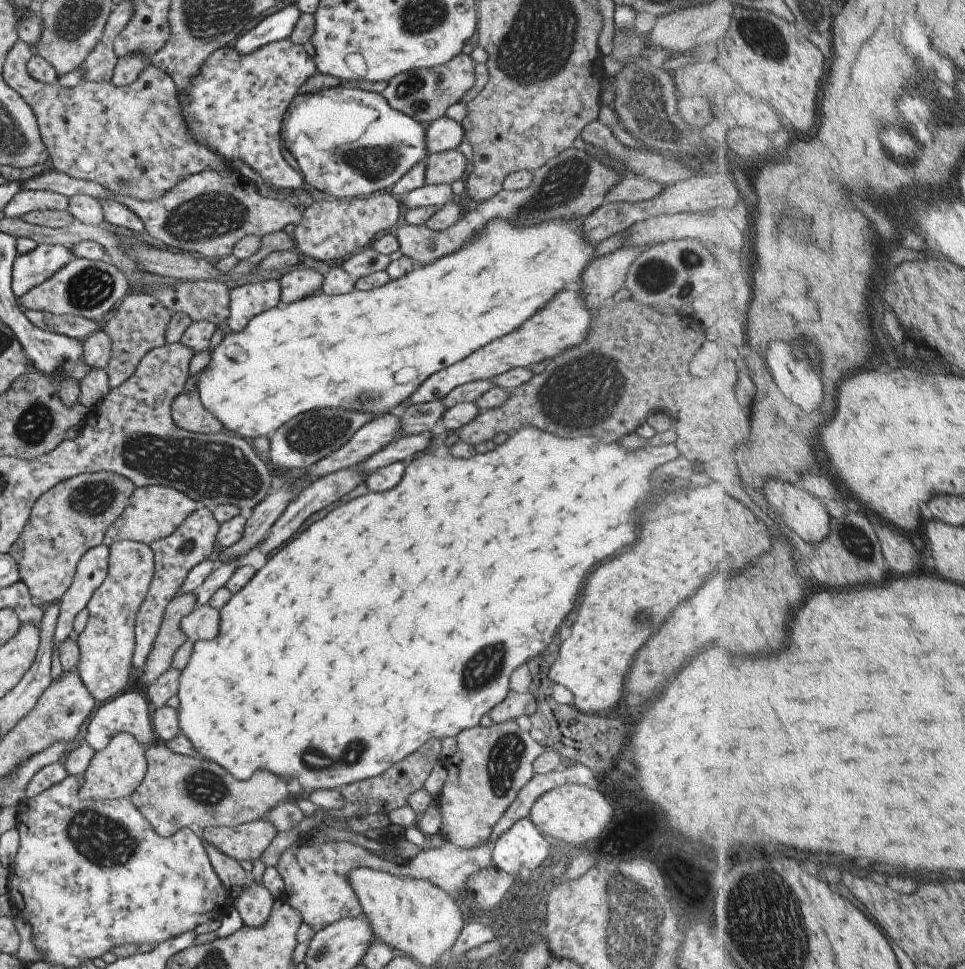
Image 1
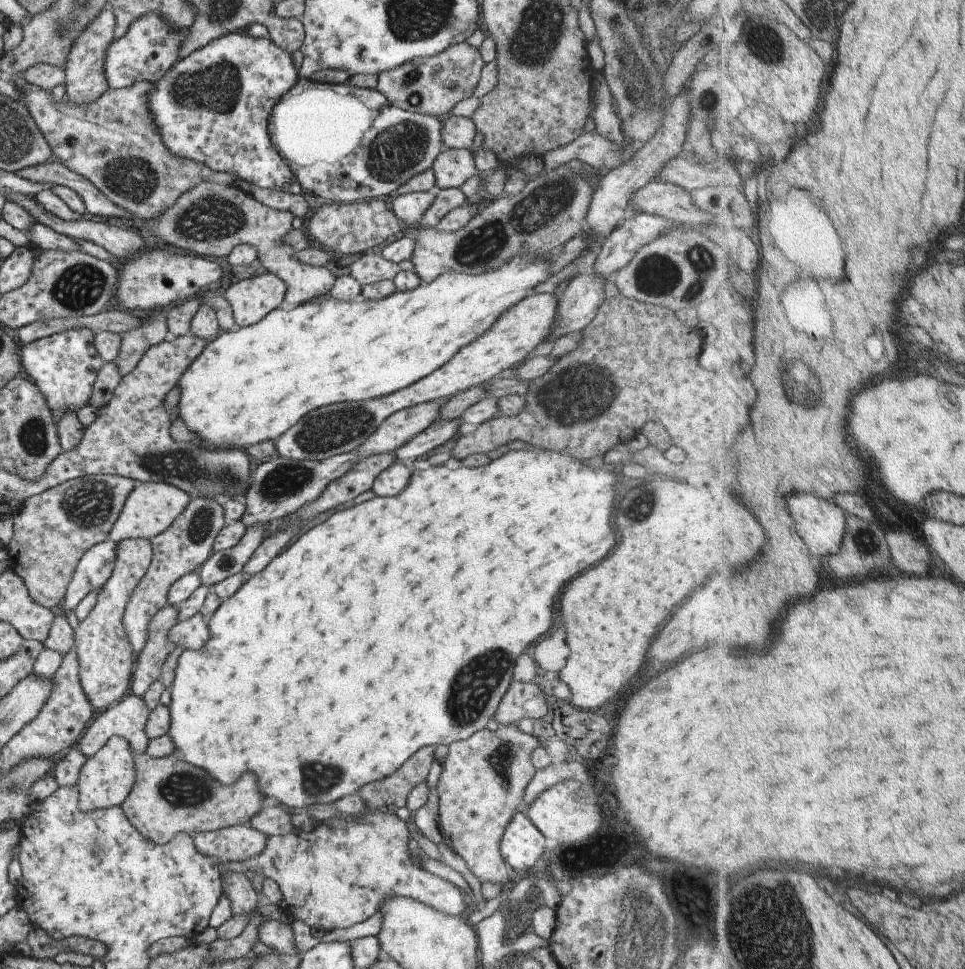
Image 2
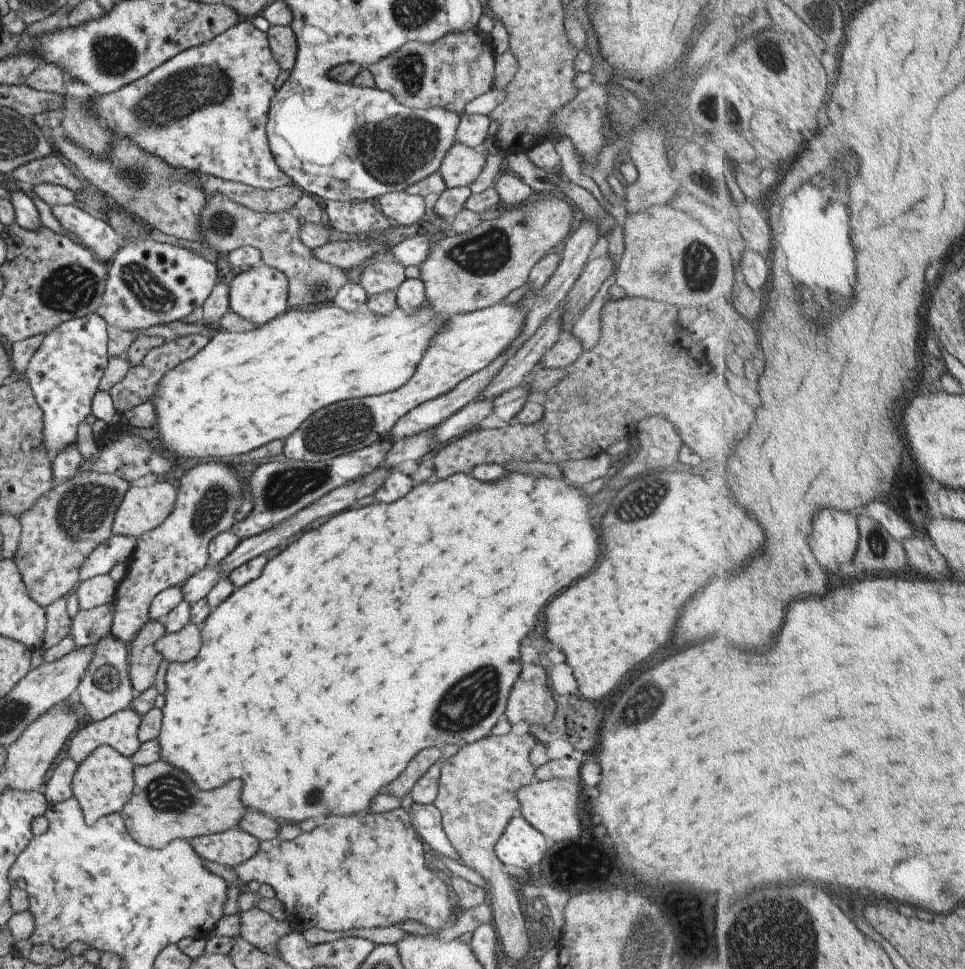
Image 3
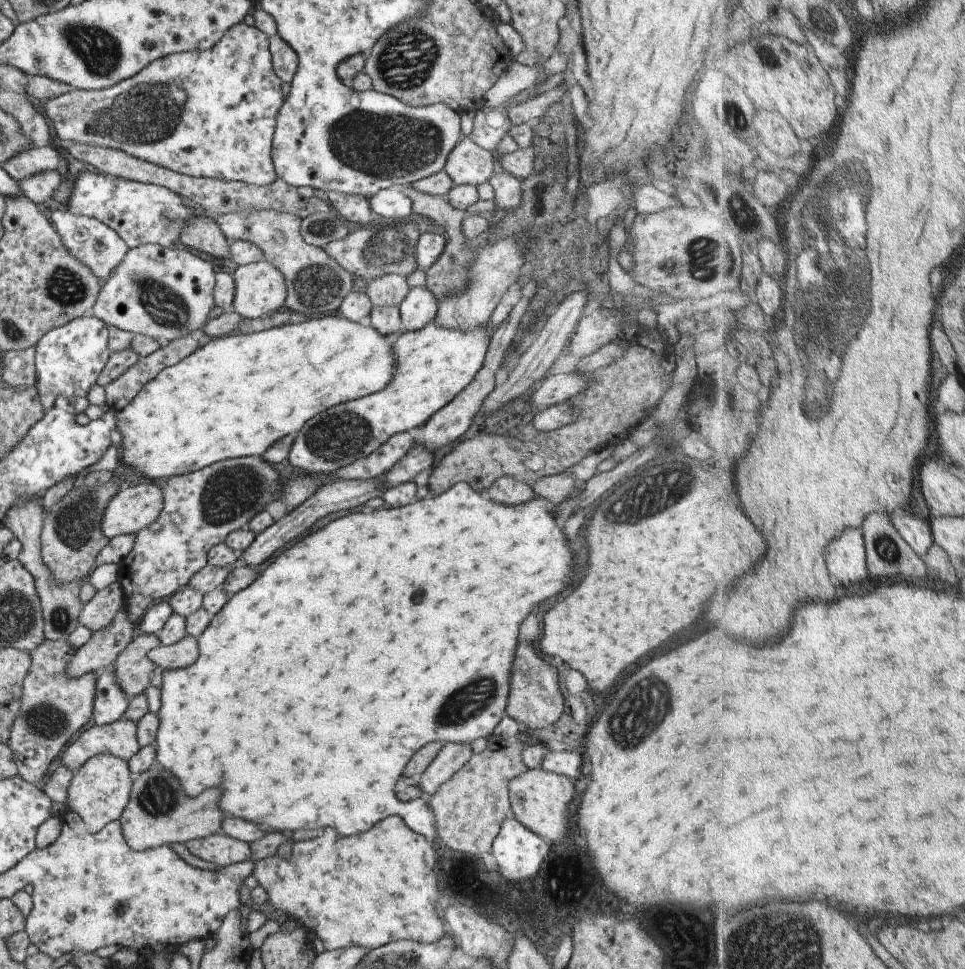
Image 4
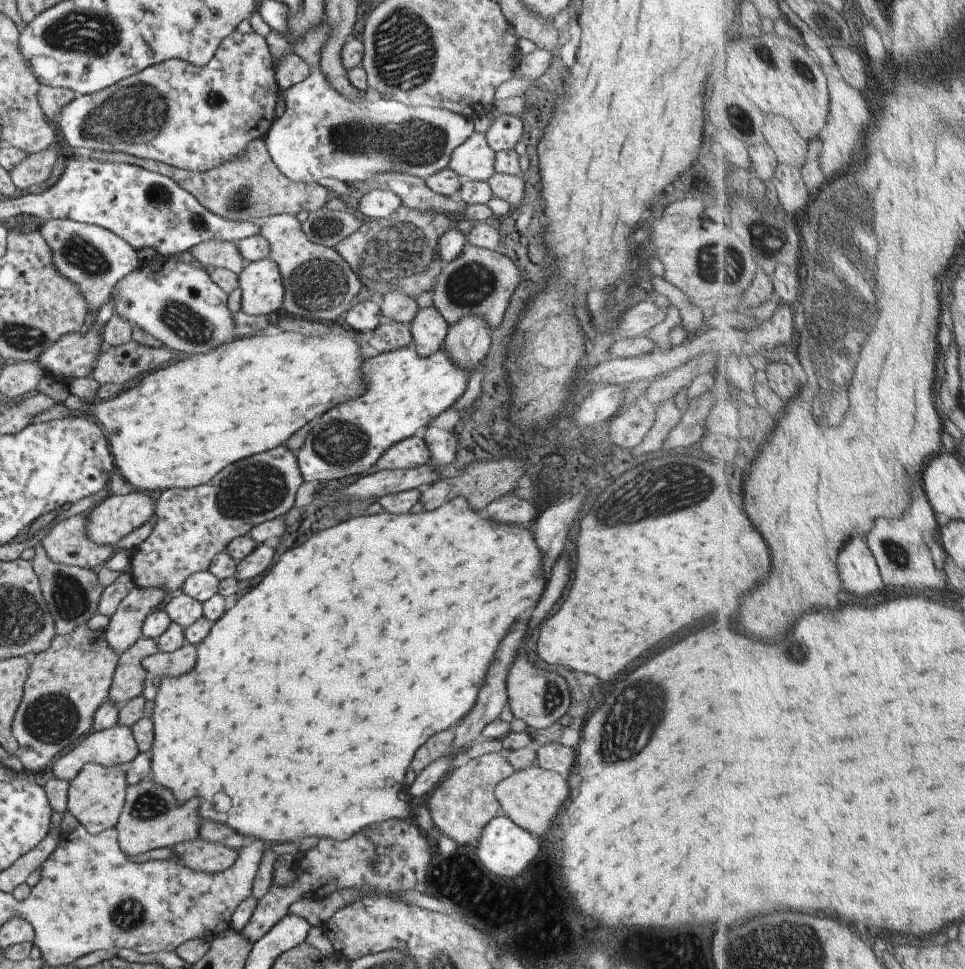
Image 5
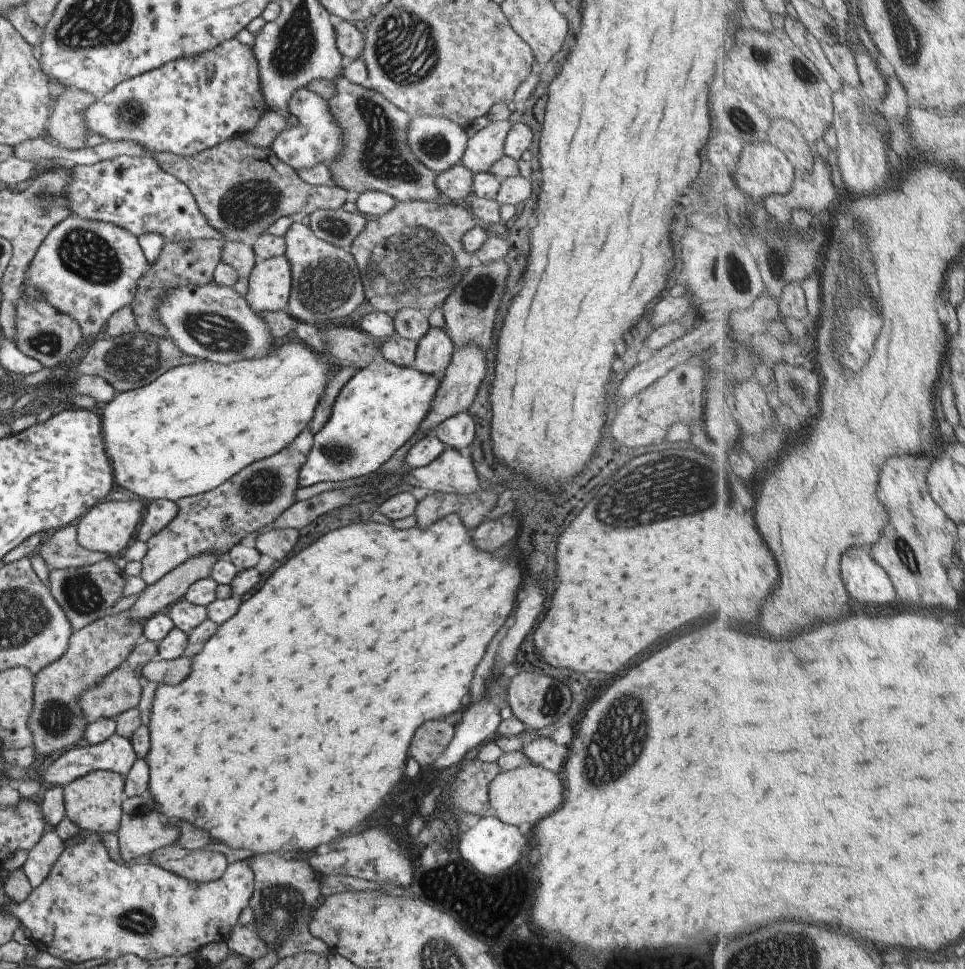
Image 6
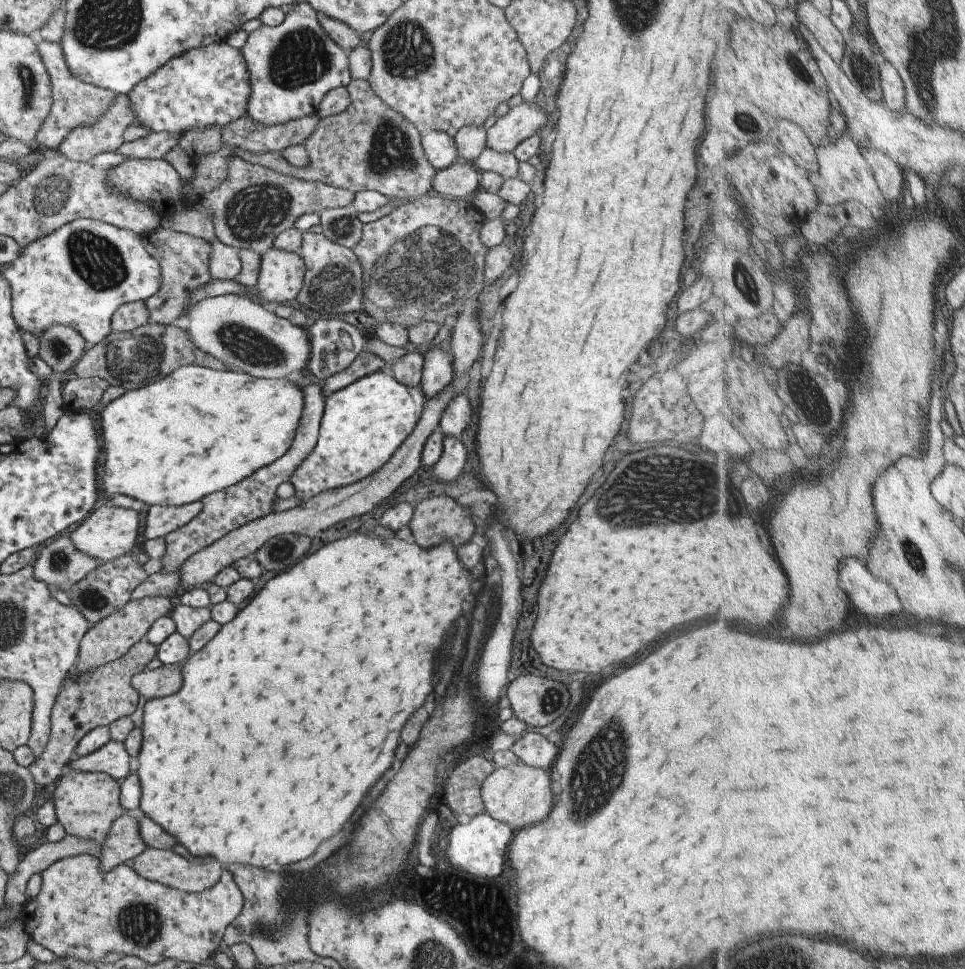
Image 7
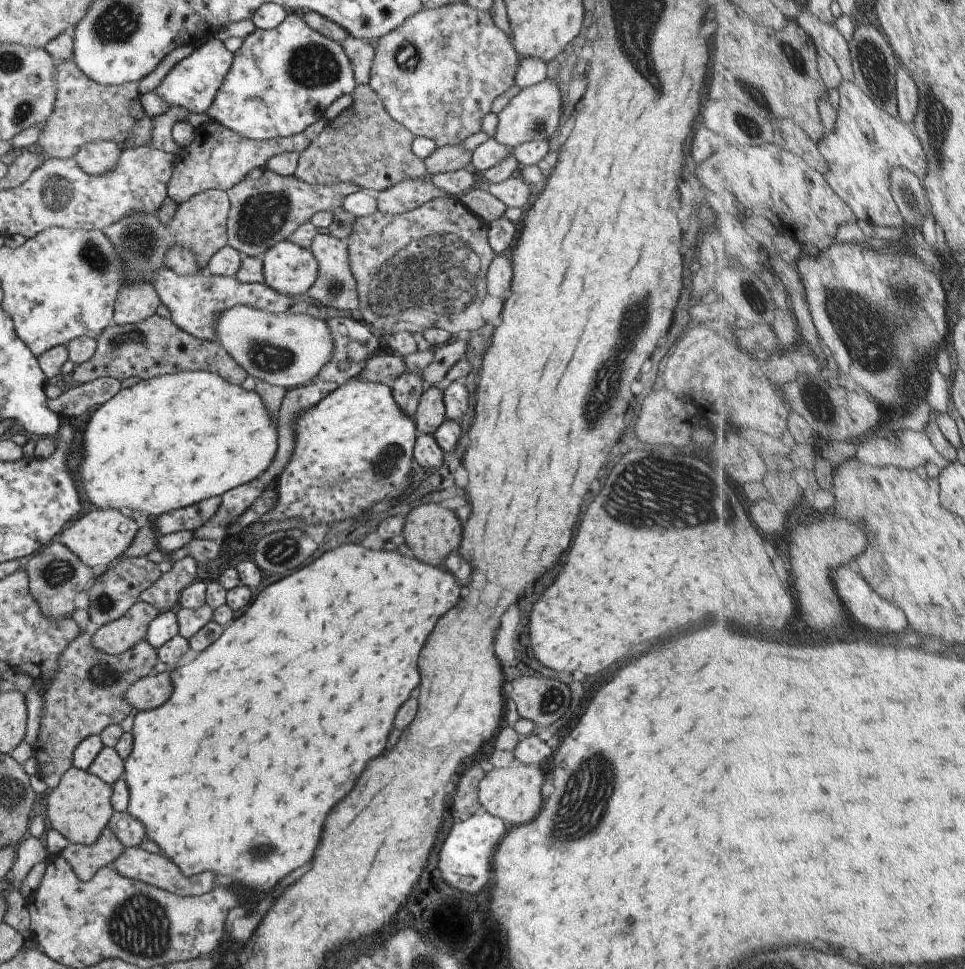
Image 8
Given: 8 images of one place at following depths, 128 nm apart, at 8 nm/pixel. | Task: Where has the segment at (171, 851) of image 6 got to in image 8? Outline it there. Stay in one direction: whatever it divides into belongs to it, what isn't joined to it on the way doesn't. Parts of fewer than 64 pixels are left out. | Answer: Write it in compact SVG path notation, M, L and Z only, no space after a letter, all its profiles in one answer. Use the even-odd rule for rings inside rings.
M137 847L124 848L124 852L111 864L117 873L121 876L132 879L141 880L145 884L151 884L151 886L157 886L157 888L163 888L167 892L175 892L177 896L185 896L185 894L195 894L200 896L210 892L211 888L214 888L213 884L219 882L215 880L215 874L213 872L201 872L201 874L195 874L192 876L184 876L179 868L165 856L158 854L151 854L141 850ZM215 880L215 882L213 882Z

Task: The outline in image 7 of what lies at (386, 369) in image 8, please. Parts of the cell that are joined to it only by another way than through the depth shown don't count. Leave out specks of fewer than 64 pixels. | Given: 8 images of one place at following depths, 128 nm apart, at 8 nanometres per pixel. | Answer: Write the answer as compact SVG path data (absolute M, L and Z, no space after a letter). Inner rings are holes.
M361 351L347 367L320 382L320 394L325 400L325 397L338 392L355 380L388 367L388 362L378 360L373 354Z

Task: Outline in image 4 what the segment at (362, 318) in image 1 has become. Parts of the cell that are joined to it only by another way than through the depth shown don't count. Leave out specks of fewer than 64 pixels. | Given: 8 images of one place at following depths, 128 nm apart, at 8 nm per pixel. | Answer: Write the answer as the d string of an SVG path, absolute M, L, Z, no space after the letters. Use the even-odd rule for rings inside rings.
M338 313L323 316L320 314L310 315L310 317L307 315L307 318L311 318L311 320L303 320L303 322L299 322L299 324L283 324L283 326L271 327L267 330L261 330L261 332L249 334L237 332L229 334L229 336L206 339L200 343L195 349L195 352L191 352L189 356L177 361L177 364L162 368L159 374L156 374L149 382L145 383L144 386L141 387L141 390L129 400L127 406L123 406L123 408L112 408L107 402L99 406L88 404L84 413L89 420L97 420L101 418L103 412L109 412L109 414L113 416L113 420L117 420L114 429L117 430L122 437L121 442L117 445L120 449L120 464L128 466L145 478L152 480L168 479L172 476L183 476L183 474L189 474L189 472L197 472L197 470L209 466L209 464L213 464L213 462L219 462L219 460L261 455L275 440L279 440L281 436L295 434L295 432L297 432L309 418L313 418L317 412L323 412L323 410L327 410L329 406L339 404L339 402L352 401L365 395L375 394L375 392L383 390L383 388L391 382L391 378L393 378L393 374L395 374L395 356L393 356L393 350L391 350L391 344L394 338L381 336L377 330L373 330L366 322L359 324L349 322L349 320L345 320L345 318Z

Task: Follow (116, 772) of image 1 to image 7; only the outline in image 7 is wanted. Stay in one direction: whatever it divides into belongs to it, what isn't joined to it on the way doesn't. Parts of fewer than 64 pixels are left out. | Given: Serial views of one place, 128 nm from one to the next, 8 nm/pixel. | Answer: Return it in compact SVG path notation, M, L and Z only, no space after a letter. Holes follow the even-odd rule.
M69 769L65 770L55 783L52 804L57 823L63 826L66 835L104 842L111 824L125 812L118 802L119 782L104 773L83 773Z

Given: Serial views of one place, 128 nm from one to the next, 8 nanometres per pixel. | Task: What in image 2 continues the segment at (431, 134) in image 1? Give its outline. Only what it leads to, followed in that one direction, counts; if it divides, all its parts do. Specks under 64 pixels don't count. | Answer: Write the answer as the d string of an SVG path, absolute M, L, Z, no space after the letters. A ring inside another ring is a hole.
M446 115L441 121L441 142L443 148L468 149L477 134L471 118Z

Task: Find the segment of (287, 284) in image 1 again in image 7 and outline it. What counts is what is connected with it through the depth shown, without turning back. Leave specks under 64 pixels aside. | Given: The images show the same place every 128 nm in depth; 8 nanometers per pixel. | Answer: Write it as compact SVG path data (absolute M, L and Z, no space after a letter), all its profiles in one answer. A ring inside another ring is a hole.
M303 231L297 254L304 267L302 284L295 296L301 306L317 312L321 318L362 309L362 268L351 249L326 240L321 234Z

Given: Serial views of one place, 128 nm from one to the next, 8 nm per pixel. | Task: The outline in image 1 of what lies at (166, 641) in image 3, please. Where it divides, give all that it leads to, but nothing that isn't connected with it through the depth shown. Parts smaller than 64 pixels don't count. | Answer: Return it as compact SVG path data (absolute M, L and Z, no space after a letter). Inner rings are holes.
M209 604L195 607L181 618L179 628L190 642L211 640L219 630L219 611Z

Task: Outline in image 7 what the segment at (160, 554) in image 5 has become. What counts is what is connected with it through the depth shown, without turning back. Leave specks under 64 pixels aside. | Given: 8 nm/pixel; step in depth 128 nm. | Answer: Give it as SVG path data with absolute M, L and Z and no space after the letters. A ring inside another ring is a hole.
M303 378L300 384L304 392L304 410L302 411L297 429L290 448L271 464L267 464L224 490L203 496L200 502L200 512L185 525L169 532L163 537L164 552L161 559L161 573L177 573L181 564L194 553L206 548L209 544L223 537L227 532L233 531L246 523L262 518L272 513L275 490L279 484L287 482L313 451L318 438L319 424L324 408L323 396L320 394L320 382L311 378Z

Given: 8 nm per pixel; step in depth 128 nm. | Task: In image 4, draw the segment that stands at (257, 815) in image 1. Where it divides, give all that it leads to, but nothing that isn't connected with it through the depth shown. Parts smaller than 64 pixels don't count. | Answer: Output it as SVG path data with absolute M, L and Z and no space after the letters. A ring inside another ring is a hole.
M152 765L145 772L133 776L129 800L118 818L123 840L133 850L145 850L163 844L186 843L191 839L217 833L223 818L223 812L219 808L215 818L215 802L219 800L219 796L219 788L209 788L201 792L201 796L185 796L179 780L173 774Z

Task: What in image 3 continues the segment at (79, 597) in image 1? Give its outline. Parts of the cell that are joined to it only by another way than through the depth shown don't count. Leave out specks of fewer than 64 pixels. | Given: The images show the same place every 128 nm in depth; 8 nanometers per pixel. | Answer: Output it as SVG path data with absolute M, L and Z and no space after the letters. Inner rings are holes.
M111 535L91 551L79 568L79 582L101 576L116 565L129 561L135 548L136 539L125 535Z

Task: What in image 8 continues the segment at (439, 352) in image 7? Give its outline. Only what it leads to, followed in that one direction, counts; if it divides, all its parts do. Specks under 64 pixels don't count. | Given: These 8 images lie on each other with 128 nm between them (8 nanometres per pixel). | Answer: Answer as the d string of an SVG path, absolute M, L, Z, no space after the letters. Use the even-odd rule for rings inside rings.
M443 384L425 387L419 398L413 415L418 433L433 435L434 431L444 422Z

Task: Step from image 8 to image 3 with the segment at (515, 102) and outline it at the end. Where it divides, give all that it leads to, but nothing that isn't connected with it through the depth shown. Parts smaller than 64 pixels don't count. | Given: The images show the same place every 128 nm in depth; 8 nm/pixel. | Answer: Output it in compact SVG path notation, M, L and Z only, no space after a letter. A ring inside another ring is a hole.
M454 142L438 168L446 188L467 187L477 178L485 164L486 154L480 148L471 148Z

